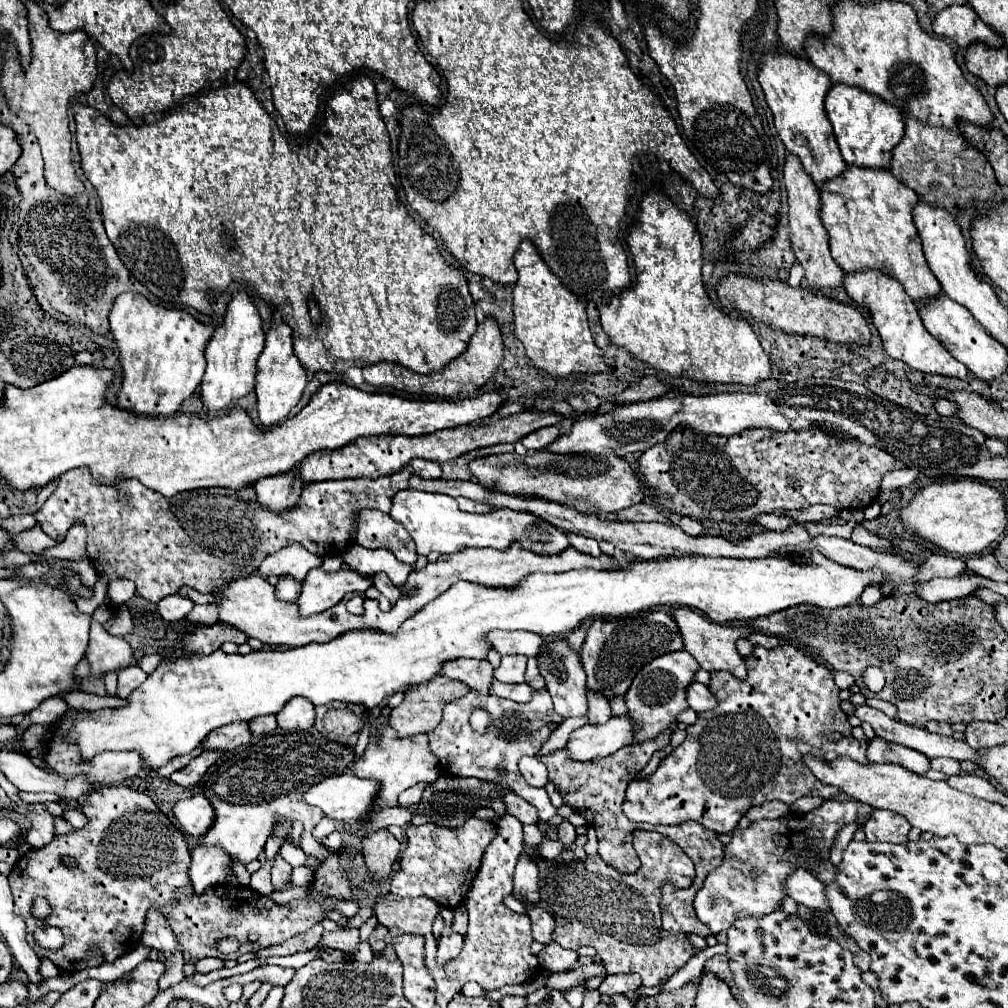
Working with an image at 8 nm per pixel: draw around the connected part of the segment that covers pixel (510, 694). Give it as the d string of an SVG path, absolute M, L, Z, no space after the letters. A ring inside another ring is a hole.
M493 680L493 696L509 698L513 702L529 702L533 698L533 688L529 684L501 684L499 680Z

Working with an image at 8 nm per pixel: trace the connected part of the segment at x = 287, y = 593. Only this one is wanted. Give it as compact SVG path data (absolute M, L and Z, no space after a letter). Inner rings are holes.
M281 576L275 586L275 596L283 602L295 602L299 598L299 592L301 592L301 584L291 576Z

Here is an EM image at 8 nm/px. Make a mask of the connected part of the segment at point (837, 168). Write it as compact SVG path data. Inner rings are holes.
M779 50L777 54L767 52L763 56L759 84L765 92L765 100L775 118L775 128L787 152L797 156L803 170L809 172L813 184L821 188L825 182L841 176L847 164L841 160L841 152L837 148L837 142L833 140L833 128L823 108L825 94L831 88L829 76L825 76L825 72L817 72L809 64L809 60L793 60L789 52Z

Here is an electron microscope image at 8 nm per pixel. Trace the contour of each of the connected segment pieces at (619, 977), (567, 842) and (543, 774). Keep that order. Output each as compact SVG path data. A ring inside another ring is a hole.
M613 974L607 976L601 982L601 994L603 996L613 996L613 994L625 994L625 992L633 992L641 986L641 978L633 976L633 974Z
M563 820L563 824L559 824L557 838L559 838L559 842L563 844L563 848L565 848L567 852L573 852L573 846L575 846L575 840L577 840L575 826L573 826L569 820Z
M523 756L519 760L519 770L521 770L523 778L531 786L545 786L545 784L549 784L547 768L545 768L545 764L537 756Z

